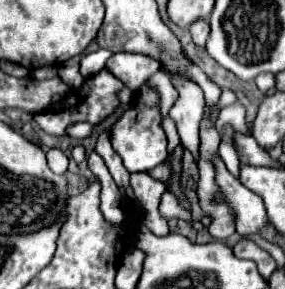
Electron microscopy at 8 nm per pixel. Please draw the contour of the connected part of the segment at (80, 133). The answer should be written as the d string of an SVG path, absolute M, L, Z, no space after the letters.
M79 122L67 128L67 134L76 139L84 139L91 135L93 126L87 122Z

